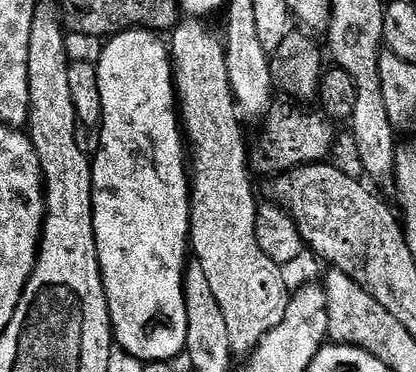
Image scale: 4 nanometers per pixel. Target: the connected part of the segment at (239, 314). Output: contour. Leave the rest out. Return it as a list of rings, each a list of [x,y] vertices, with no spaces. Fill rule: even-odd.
[[[188,17],[186,20],[180,21],[169,38],[171,64],[175,75],[177,105],[181,115],[181,125],[185,131],[185,138],[191,149],[189,154],[189,177],[191,180],[191,240],[189,246],[193,251],[194,261],[205,272],[205,280],[209,280],[209,288],[213,288],[213,296],[217,300],[217,304],[221,306],[221,316],[225,316],[225,328],[229,332],[229,344],[231,345],[232,355],[239,356],[239,354],[243,354],[242,356],[249,356],[258,348],[259,341],[262,340],[270,330],[277,328],[277,324],[281,324],[281,320],[287,311],[289,289],[287,290],[287,282],[283,279],[283,274],[285,274],[284,267],[277,265],[273,260],[269,260],[269,256],[265,256],[265,252],[261,252],[261,248],[257,244],[257,236],[255,235],[257,201],[255,202],[255,190],[251,187],[251,174],[247,171],[249,150],[247,154],[247,142],[243,139],[243,126],[239,123],[239,120],[241,121],[241,114],[237,109],[234,93],[231,91],[229,68],[226,66],[227,47],[224,39],[220,37],[220,35],[218,38],[218,36],[206,26],[207,24],[206,21]]]

